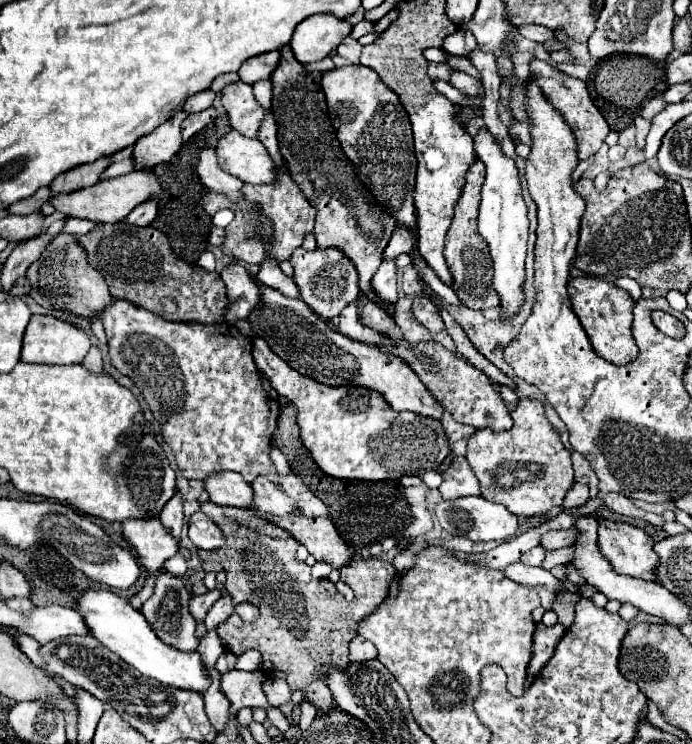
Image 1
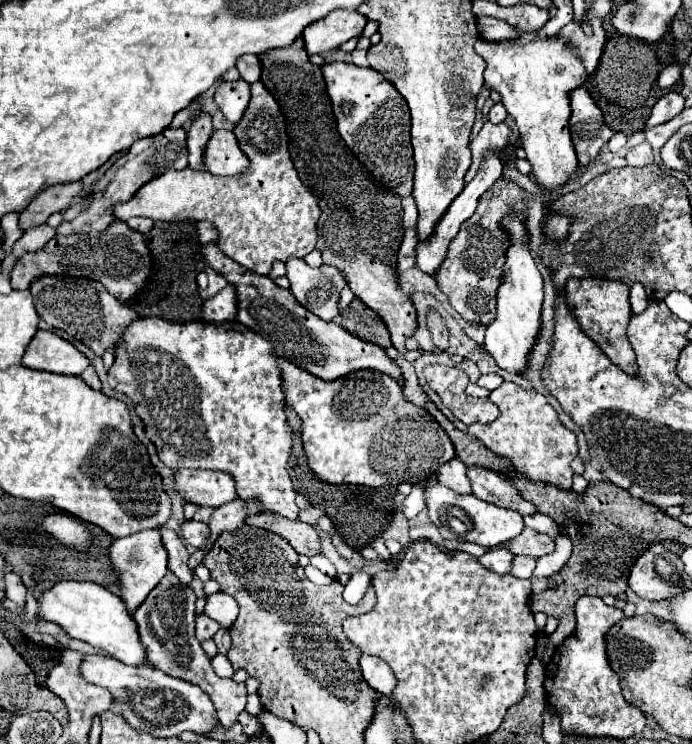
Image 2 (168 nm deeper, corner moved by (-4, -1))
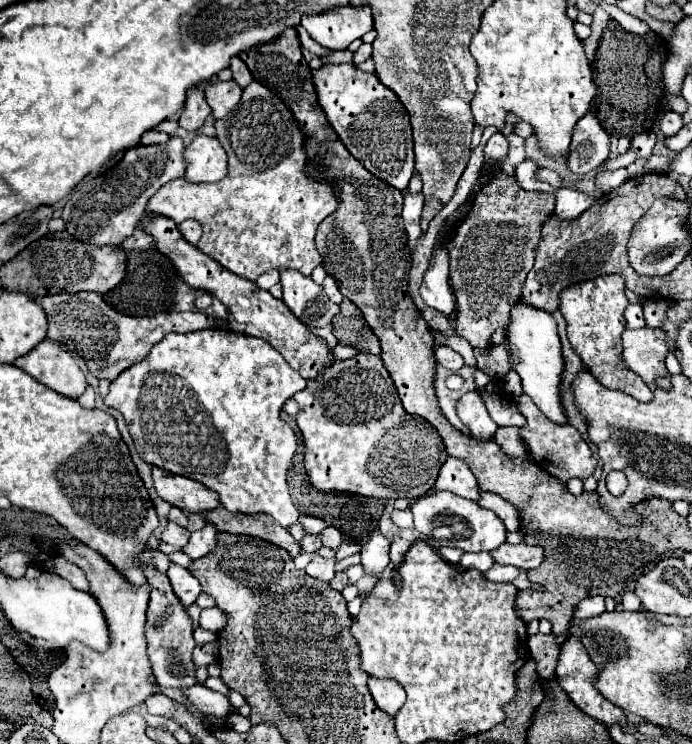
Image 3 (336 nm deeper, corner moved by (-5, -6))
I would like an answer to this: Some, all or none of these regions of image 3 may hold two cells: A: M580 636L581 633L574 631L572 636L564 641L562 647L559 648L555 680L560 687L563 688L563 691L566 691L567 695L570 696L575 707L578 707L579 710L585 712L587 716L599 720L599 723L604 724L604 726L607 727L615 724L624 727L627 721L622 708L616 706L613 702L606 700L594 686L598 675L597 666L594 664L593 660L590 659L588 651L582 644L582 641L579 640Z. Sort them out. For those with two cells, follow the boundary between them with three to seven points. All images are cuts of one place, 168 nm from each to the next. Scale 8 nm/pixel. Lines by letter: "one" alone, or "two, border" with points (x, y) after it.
A: one

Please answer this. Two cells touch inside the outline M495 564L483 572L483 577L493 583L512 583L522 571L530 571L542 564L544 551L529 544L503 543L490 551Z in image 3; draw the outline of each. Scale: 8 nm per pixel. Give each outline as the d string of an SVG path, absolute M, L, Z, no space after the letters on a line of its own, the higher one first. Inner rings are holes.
M503 543L498 548L490 551L490 556L492 556L495 563L515 566L521 571L530 571L542 564L544 551L538 546L531 546L525 543L515 545Z
M495 563L493 567L483 572L483 577L493 583L512 583L521 572L515 566L502 565Z

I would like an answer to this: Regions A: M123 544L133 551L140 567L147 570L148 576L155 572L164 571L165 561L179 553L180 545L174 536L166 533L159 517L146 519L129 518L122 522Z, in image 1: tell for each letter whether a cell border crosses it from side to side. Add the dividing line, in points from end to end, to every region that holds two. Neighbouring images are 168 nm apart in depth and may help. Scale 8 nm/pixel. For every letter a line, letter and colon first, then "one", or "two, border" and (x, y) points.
A: one

